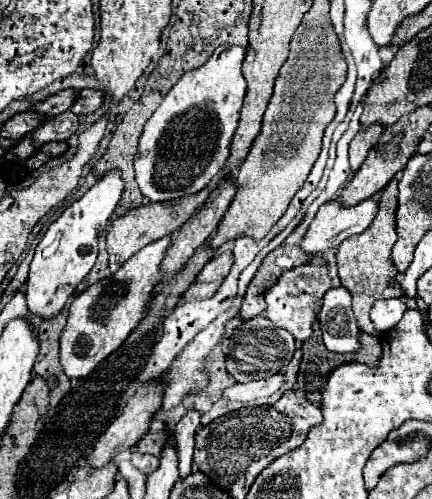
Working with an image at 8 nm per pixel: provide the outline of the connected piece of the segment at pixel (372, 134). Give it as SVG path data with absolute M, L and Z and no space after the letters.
M375 123L369 127L363 127L351 141L349 145L349 159L351 159L351 169L359 169L359 165L363 163L363 157L367 157L367 151L379 141L383 133L383 125Z

